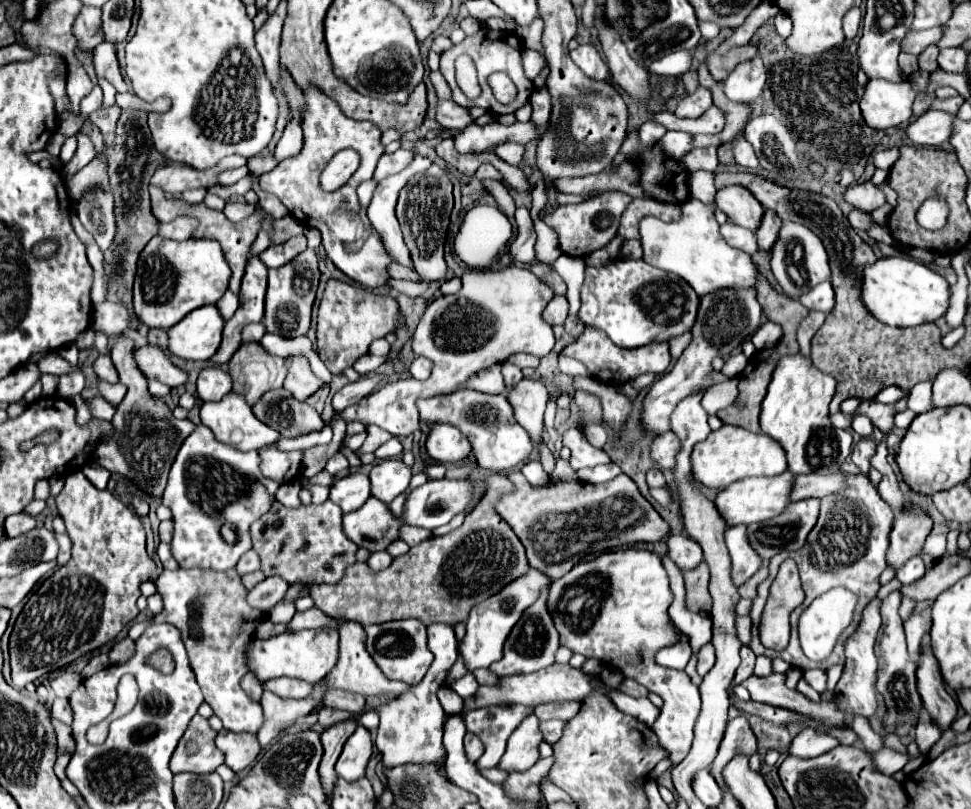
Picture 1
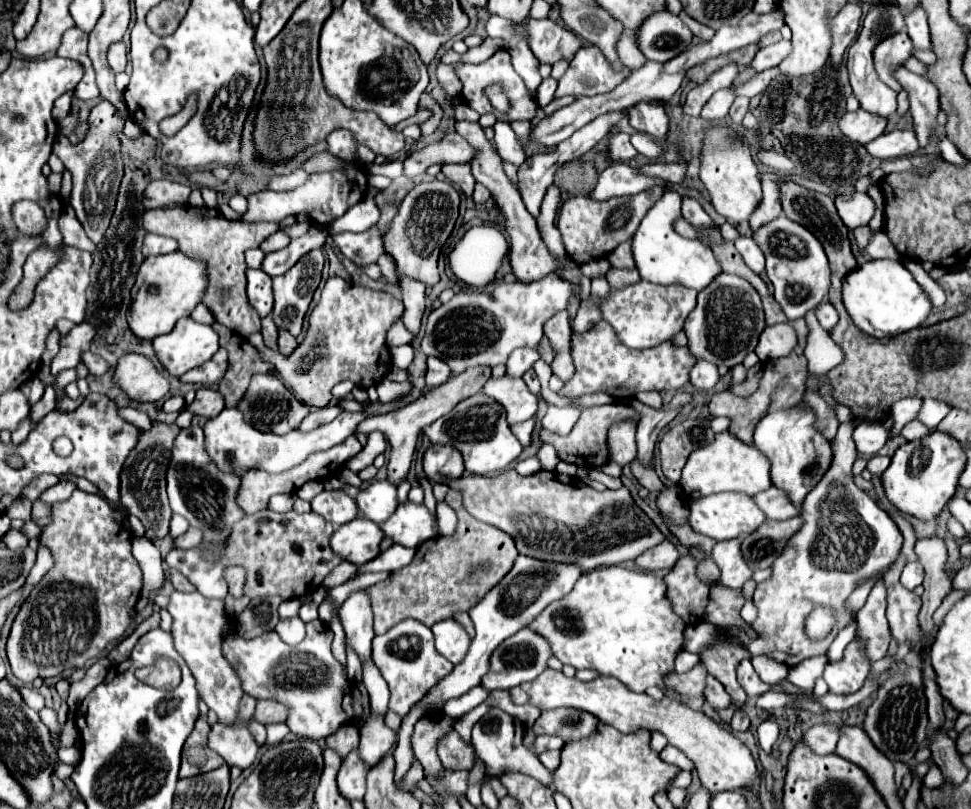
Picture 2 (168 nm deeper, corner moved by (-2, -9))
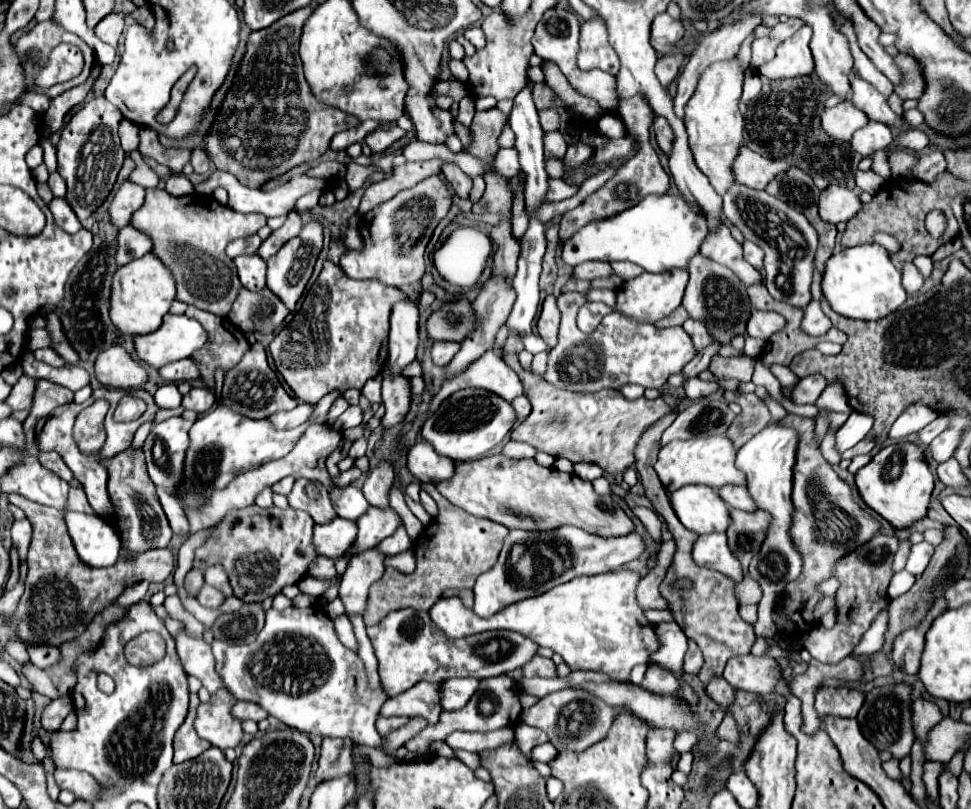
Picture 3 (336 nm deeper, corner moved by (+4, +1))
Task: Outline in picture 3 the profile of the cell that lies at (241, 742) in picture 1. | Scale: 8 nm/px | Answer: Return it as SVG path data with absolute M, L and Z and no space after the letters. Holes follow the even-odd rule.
M221 688L211 694L209 702L199 704L197 708L195 718L197 734L221 750L235 748L243 738L239 720L231 716L231 706L235 702L237 700L225 688Z

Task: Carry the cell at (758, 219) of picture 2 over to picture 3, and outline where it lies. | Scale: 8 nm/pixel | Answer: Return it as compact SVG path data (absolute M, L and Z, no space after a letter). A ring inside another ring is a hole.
M743 144L739 148L739 156L733 162L735 180L741 180L741 184L747 184L749 188L759 188L759 190L765 190L771 178L785 172L787 168L789 168L787 162L765 158Z

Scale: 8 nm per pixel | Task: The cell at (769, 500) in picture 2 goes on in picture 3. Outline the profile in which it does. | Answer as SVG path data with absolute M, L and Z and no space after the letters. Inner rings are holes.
M721 486L719 496L725 504L729 504L731 508L737 510L745 510L745 512L753 512L755 510L755 502L751 500L751 496L747 496L747 488L745 486Z

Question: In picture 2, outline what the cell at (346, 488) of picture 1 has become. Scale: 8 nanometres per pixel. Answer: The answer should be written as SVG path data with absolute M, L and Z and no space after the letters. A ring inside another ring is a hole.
M329 490L329 492L321 492L313 502L311 502L313 512L321 514L325 520L333 522L335 526L347 524L353 518L357 518L359 508L357 508L357 500L351 498L349 494L345 494L343 490Z

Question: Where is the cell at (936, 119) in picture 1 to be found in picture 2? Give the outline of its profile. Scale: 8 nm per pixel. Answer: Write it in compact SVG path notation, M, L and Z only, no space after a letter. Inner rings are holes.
M893 130L881 134L881 138L875 138L865 146L871 156L879 160L891 160L891 158L901 158L901 156L913 156L921 146L917 140L915 130Z

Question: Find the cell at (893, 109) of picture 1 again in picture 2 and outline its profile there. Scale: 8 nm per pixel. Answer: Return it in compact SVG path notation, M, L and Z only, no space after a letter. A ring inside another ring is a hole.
M859 108L857 112L845 114L839 122L841 132L859 144L867 144L867 142L875 140L877 136L881 136L885 132L887 124L889 124L889 118L883 118L879 114L871 114L863 108Z

